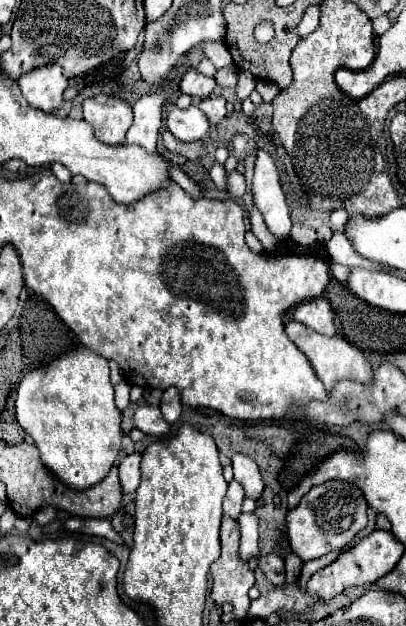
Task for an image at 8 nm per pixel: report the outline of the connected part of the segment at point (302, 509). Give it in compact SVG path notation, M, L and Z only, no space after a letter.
M328 480L320 486L314 486L296 508L286 516L288 522L288 540L292 552L298 554L304 562L324 556L330 550L342 548L354 540L354 536L368 522L368 502L362 490L344 480Z

